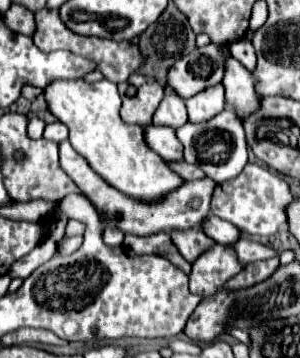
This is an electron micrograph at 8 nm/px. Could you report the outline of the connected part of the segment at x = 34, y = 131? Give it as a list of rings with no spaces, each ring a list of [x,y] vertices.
[[[31,117],[31,119],[29,119],[29,125],[27,125],[27,135],[29,135],[31,139],[41,139],[43,129],[45,129],[45,123],[43,123],[41,119],[37,119],[37,117]]]

